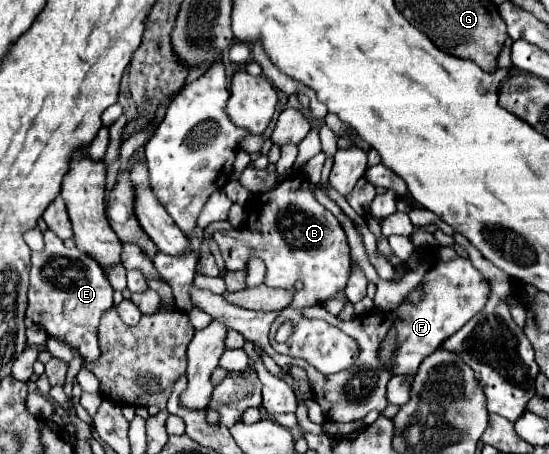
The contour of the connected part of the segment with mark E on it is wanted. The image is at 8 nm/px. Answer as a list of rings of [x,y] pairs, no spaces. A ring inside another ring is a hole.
[[[52,231],[44,233],[44,241],[44,251],[32,253],[26,317],[36,325],[42,325],[50,337],[62,339],[78,349],[86,363],[94,363],[100,357],[98,323],[102,313],[112,307],[112,285],[100,265],[86,253],[76,247],[68,249]]]

